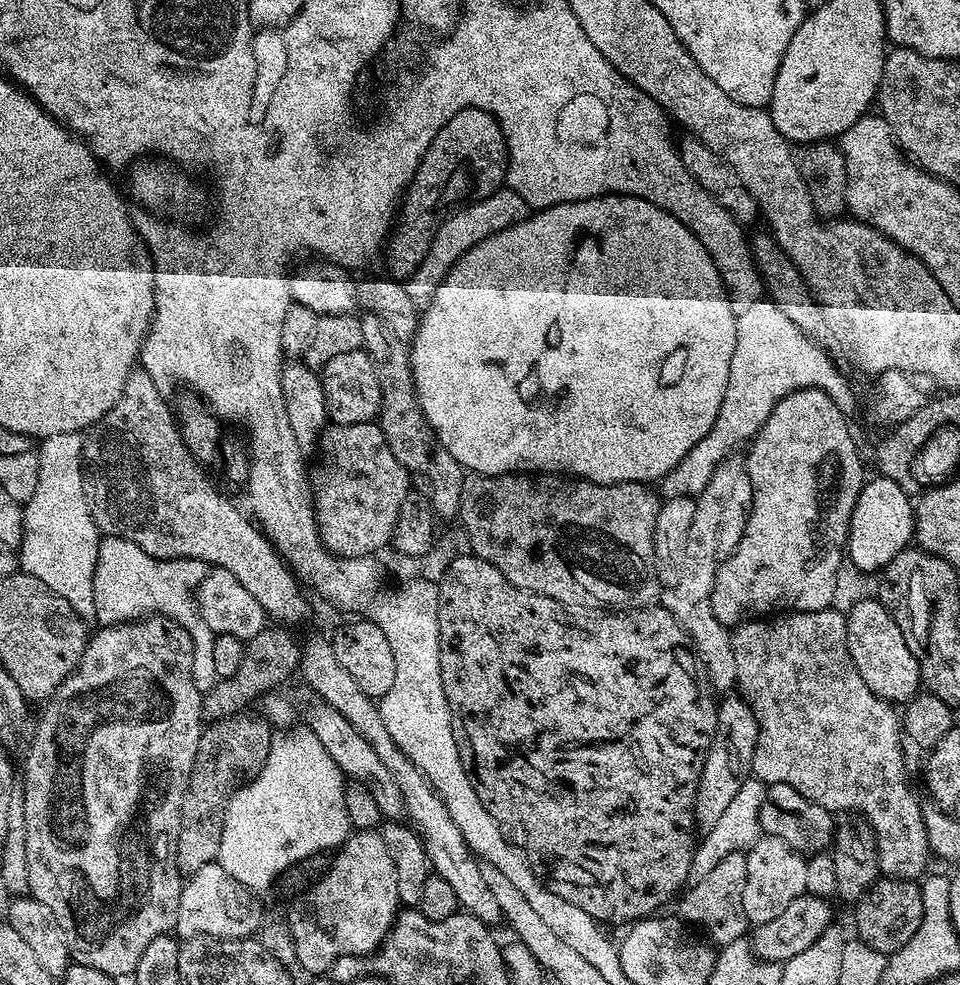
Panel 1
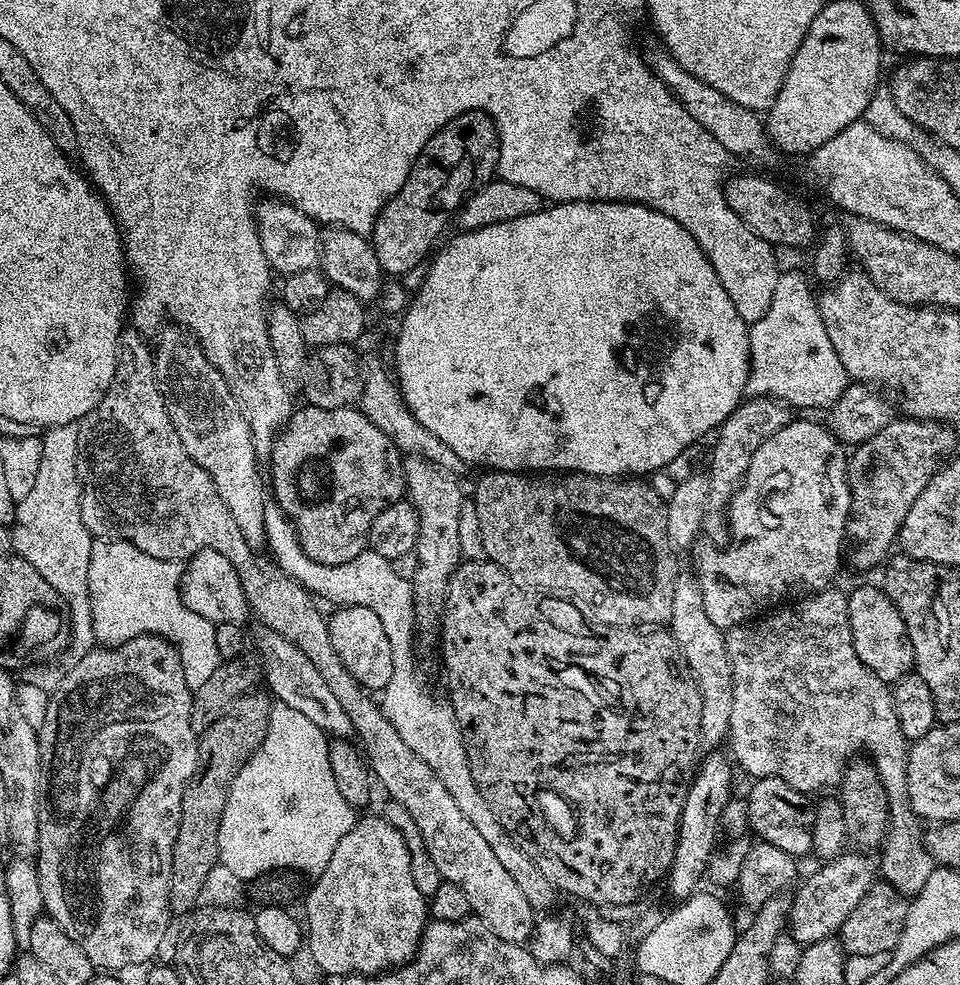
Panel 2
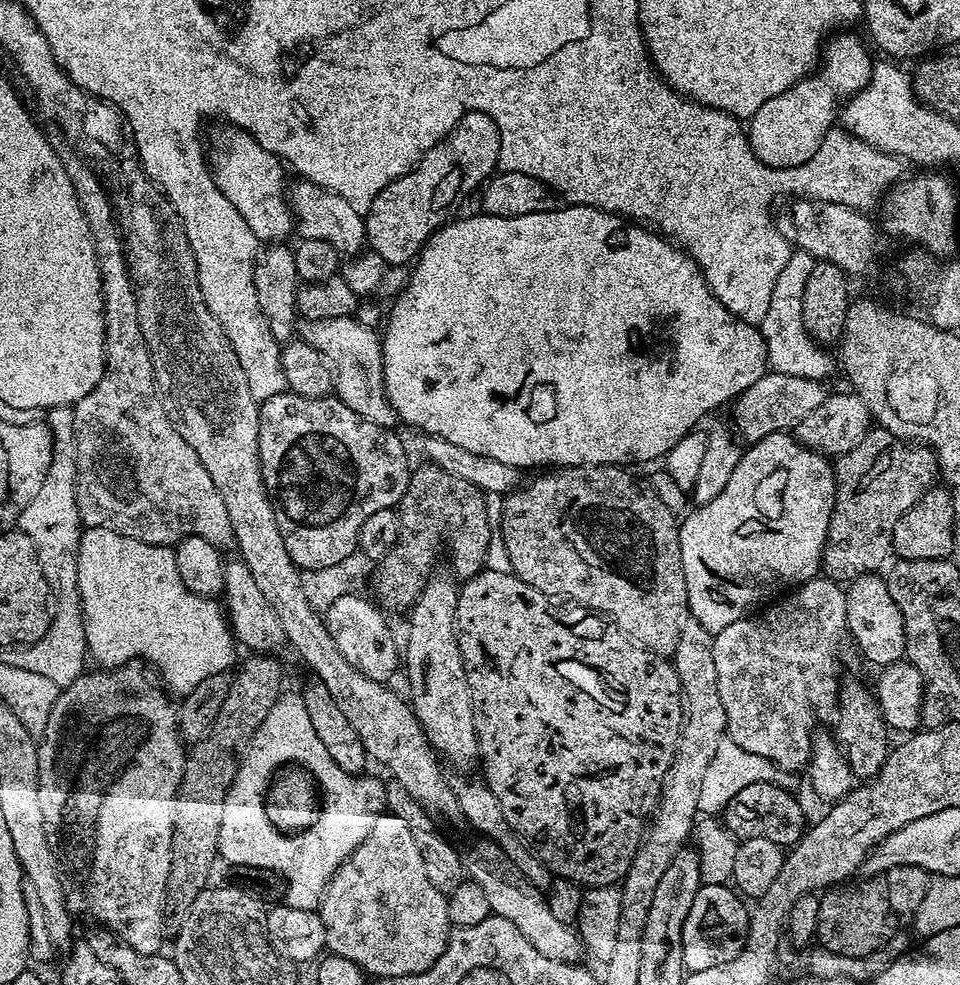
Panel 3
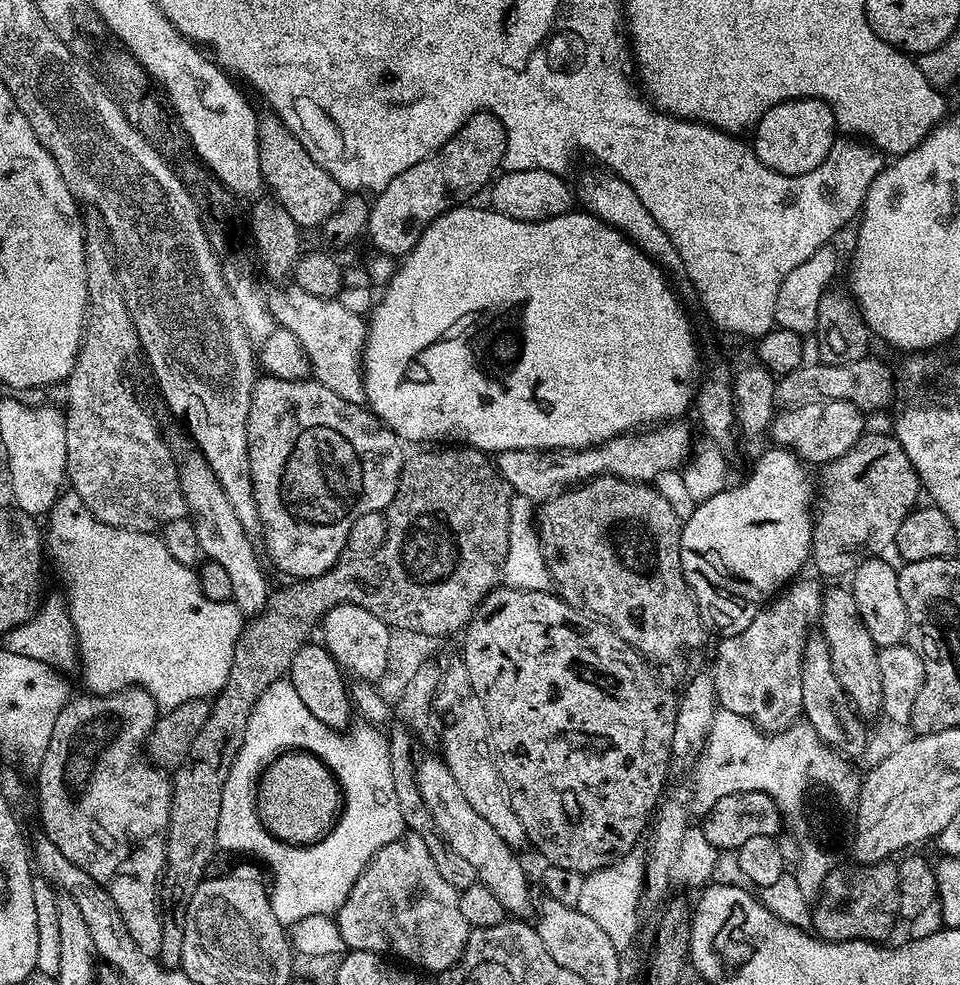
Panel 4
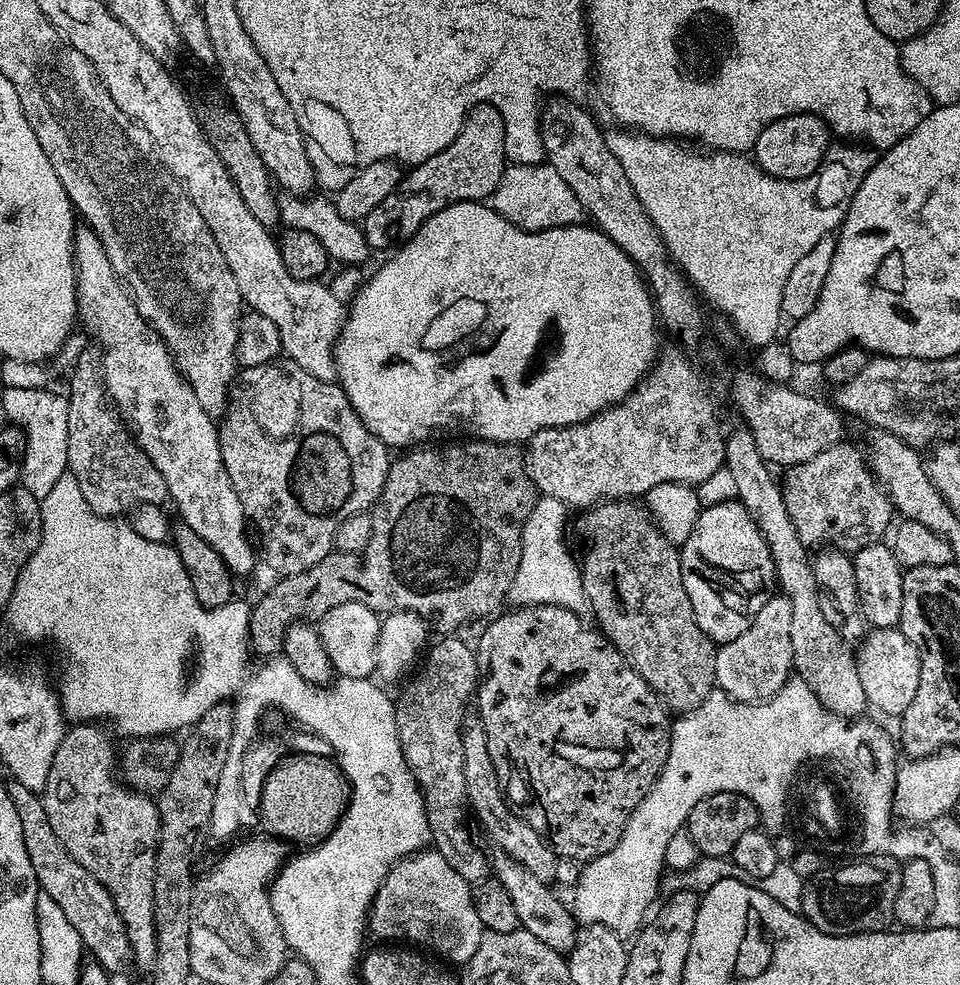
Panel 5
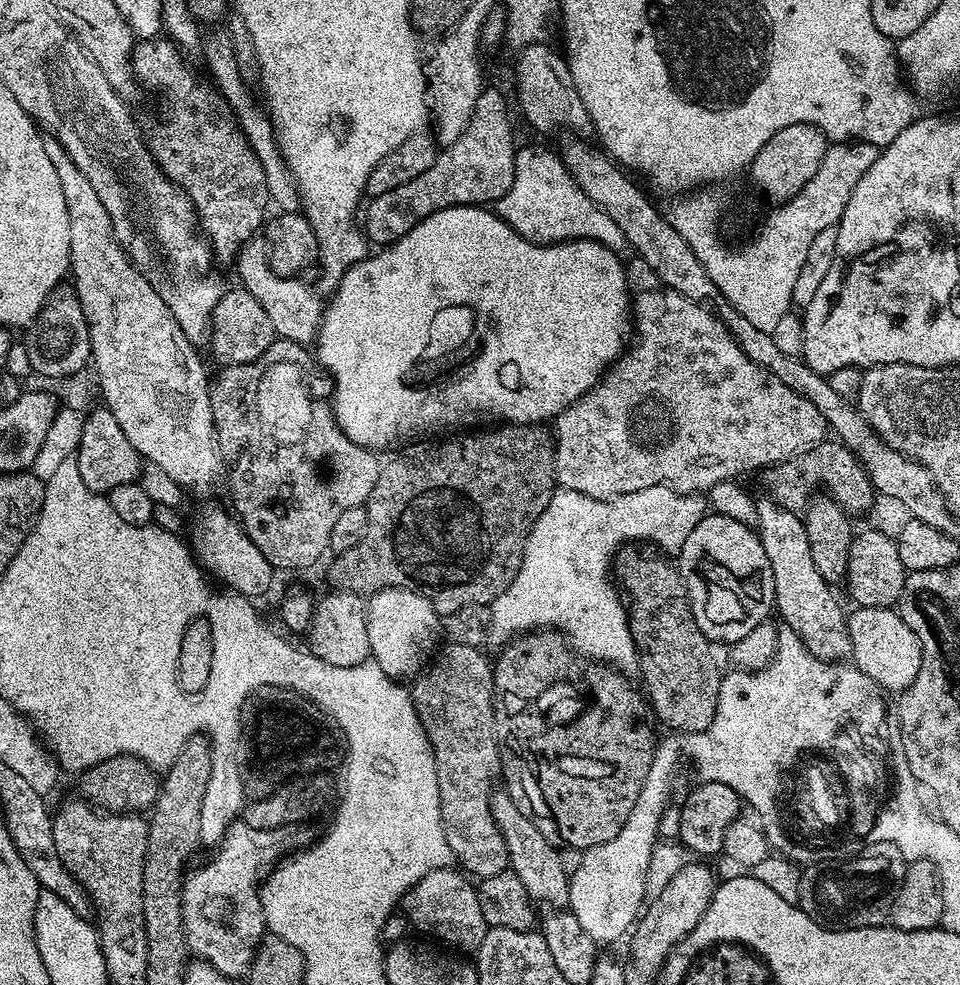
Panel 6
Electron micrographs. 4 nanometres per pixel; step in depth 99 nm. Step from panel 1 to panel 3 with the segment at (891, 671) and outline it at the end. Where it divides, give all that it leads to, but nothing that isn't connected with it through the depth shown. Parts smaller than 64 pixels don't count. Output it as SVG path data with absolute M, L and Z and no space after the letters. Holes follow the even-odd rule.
M883 575L860 576L847 585L846 598L847 635L856 648L877 669L893 664L906 656L906 626L898 602L890 598L887 579Z

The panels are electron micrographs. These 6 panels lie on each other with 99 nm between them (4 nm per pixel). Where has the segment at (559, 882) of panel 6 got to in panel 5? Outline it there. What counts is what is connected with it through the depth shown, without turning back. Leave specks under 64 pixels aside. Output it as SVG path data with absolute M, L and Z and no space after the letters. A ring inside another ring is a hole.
M479 723L470 724L463 729L462 762L466 774L464 795L471 815L473 812L480 819L481 826L488 831L489 838L496 843L495 847L499 851L504 852L510 858L514 858L514 862L518 862L526 870L530 870L530 874L534 874L534 878L545 882L555 881L555 866L558 859L556 853L553 852L547 839L539 831L536 833L528 825L531 823L523 815L517 814L515 816L512 813L515 812L513 805L509 804L506 799L506 793L503 784L500 782L498 770L495 769L494 762L490 758L488 736Z

